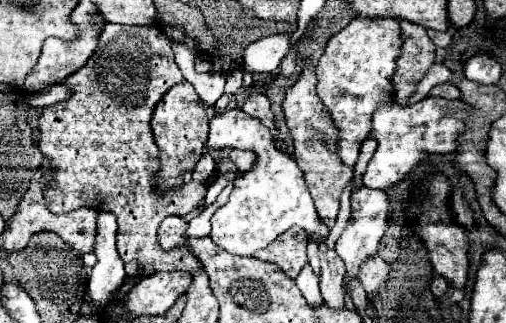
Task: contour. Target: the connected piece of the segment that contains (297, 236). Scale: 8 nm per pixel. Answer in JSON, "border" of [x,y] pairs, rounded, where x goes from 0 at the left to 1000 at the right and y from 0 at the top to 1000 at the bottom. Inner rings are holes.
{"border":[[[577,700],[573,712],[557,718],[534,762],[510,774],[510,786],[502,793],[549,817],[573,861],[585,861],[589,842],[609,811],[605,712],[597,712],[593,700]]]}

